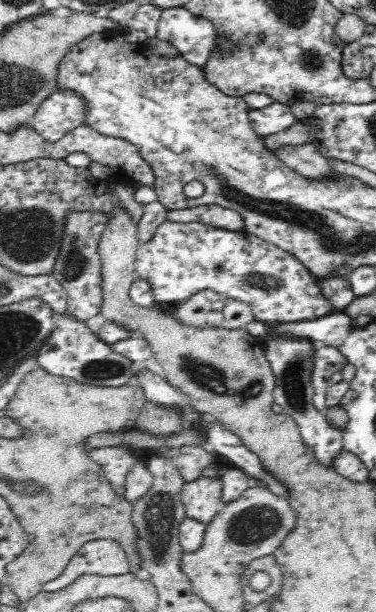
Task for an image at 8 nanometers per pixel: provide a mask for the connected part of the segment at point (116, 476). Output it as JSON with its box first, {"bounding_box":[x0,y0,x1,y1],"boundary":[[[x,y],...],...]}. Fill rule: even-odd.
{"bounding_box":[89,446,137,497],"boundary":[[[103,446],[91,450],[89,456],[103,468],[107,480],[111,482],[112,489],[118,496],[125,497],[126,476],[137,464],[134,451],[125,446]]]}

